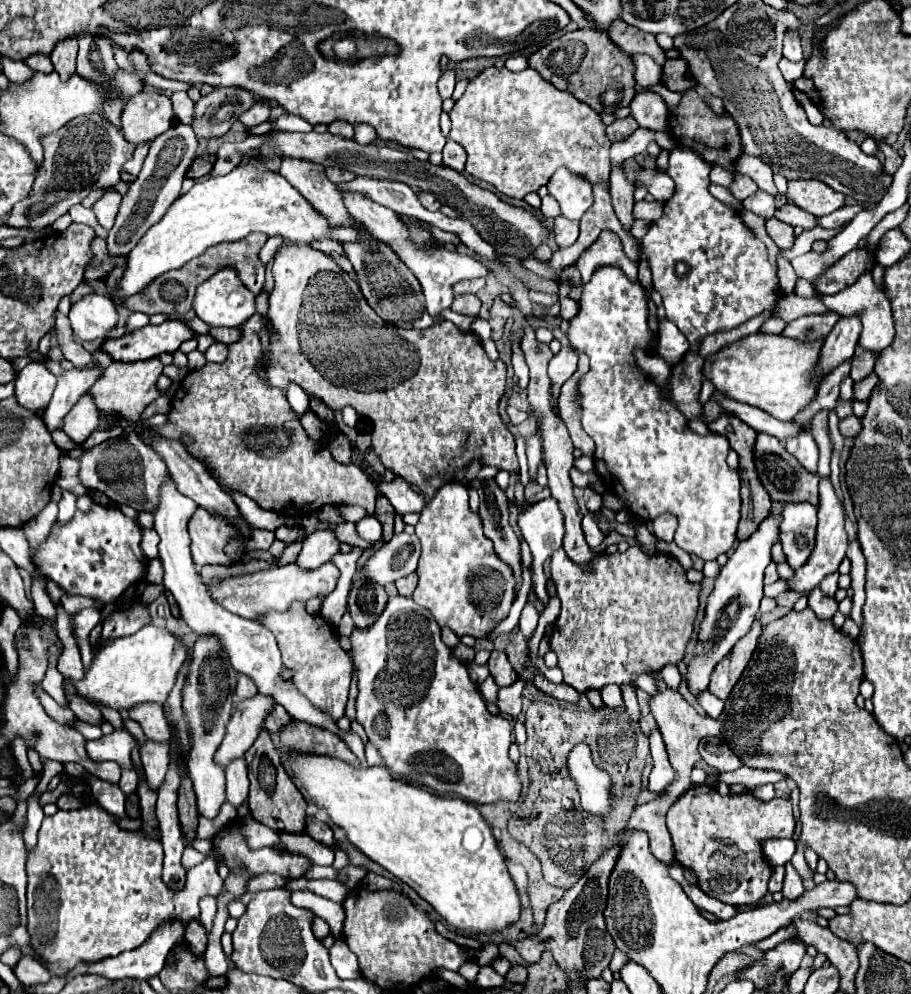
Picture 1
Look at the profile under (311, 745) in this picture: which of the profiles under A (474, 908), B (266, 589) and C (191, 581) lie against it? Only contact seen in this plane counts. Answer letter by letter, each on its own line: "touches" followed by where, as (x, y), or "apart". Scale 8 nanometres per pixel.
A: touches (319, 754)
B: apart
C: touches (329, 731)

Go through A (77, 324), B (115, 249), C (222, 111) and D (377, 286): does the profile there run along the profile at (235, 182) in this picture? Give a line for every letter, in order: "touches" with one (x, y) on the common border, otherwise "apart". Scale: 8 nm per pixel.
A: touches (111, 301)
B: touches (152, 226)
C: apart
D: touches (352, 240)

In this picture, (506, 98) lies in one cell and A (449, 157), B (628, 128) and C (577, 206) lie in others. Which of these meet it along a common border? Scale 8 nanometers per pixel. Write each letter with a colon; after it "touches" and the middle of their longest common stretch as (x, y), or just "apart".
A: touches (463, 148)
B: touches (607, 135)
C: touches (571, 174)

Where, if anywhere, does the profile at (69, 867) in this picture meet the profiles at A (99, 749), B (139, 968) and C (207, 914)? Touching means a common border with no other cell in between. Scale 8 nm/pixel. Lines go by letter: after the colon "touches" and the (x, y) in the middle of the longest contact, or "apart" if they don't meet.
A: apart
B: touches (129, 950)
C: touches (199, 903)

